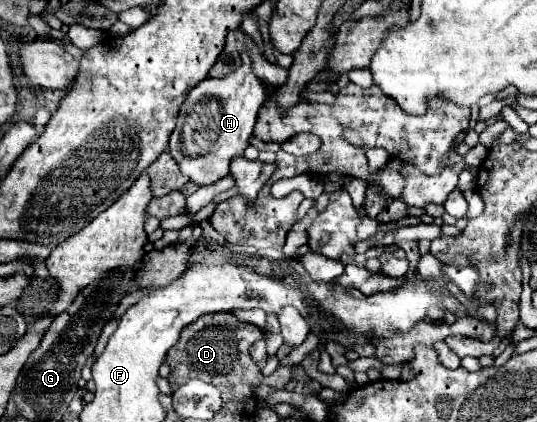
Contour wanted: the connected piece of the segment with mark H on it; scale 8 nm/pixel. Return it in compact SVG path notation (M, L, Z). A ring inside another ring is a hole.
M243 51L239 69L223 79L207 77L201 81L191 89L179 111L177 127L169 139L169 153L179 163L183 175L197 185L211 185L229 175L231 159L243 155L249 145L257 113L267 99L267 87L263 87L263 81L253 73L251 65L251 57Z

